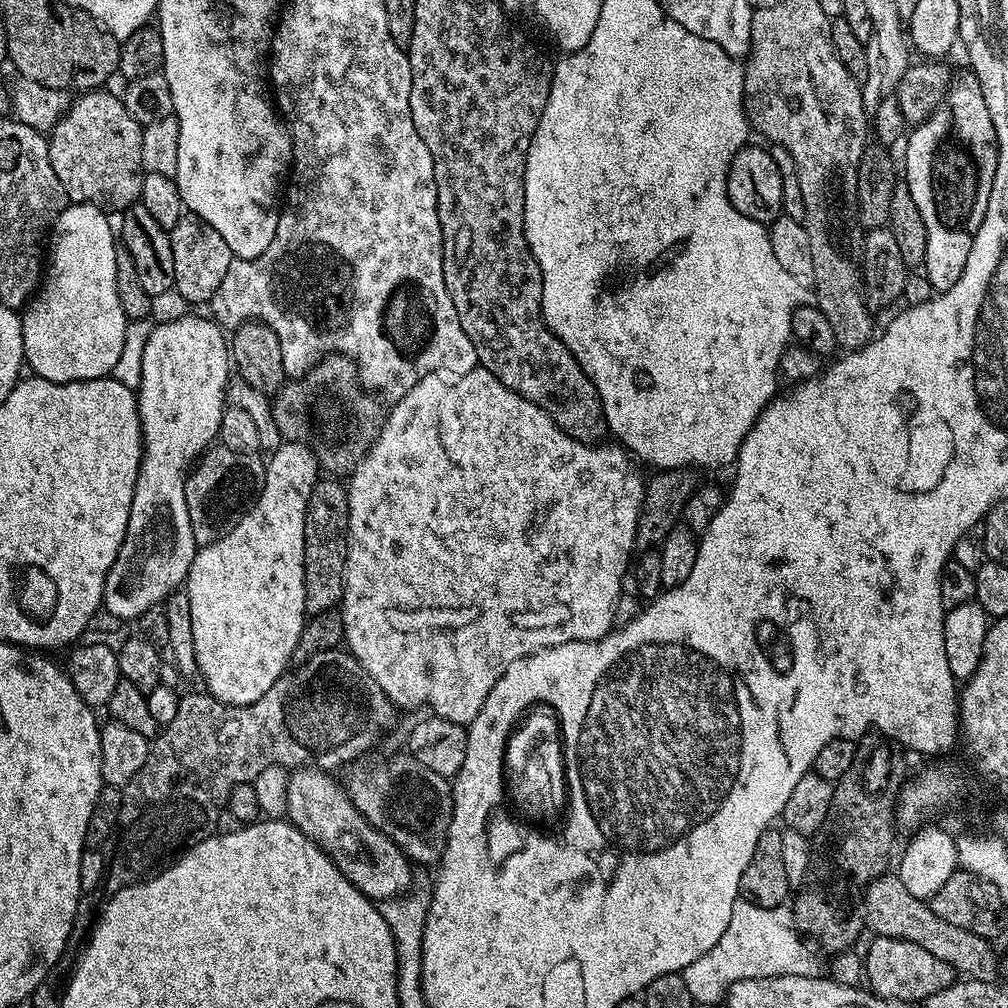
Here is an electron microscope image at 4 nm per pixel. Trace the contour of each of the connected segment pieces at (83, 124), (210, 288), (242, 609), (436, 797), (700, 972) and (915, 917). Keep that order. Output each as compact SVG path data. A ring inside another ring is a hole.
M88 90L73 99L68 113L52 128L47 137L50 166L54 166L54 174L58 174L58 182L62 182L62 190L74 204L93 204L101 210L131 208L137 203L145 178L142 166L142 134L144 129L126 110L123 99L119 95L111 96L108 90Z
M185 211L178 222L168 233L170 250L174 250L174 289L175 295L189 300L192 304L207 305L212 296L222 286L222 278L226 278L226 270L230 270L234 259L230 246L226 246L222 234L210 226L202 218L192 212Z
M281 443L280 447L267 457L264 466L264 489L259 502L244 515L242 522L238 522L238 526L234 526L234 530L230 530L230 534L226 534L226 538L222 538L213 544L197 547L196 557L190 566L186 581L190 622L192 623L194 650L196 651L196 671L199 679L204 679L205 685L203 684L203 687L208 695L224 704L246 706L258 702L258 698L262 698L262 694L266 694L266 690L270 690L270 686L274 686L278 682L278 678L284 675L286 669L293 663L293 661L291 662L292 655L297 654L300 647L300 635L306 623L304 610L304 603L306 602L306 590L304 589L304 523L306 522L308 499L312 489L318 483L316 472L318 473L316 456L305 444Z
M410 754L403 755L392 756L389 760L365 759L353 763L346 791L366 822L389 836L409 860L417 865L436 866L444 853L450 830L452 786L449 777L422 766L422 762Z
M736 900L731 910L730 923L715 946L706 954L683 969L681 976L695 1003L710 1004L725 997L729 986L734 982L750 978L781 977L782 974L799 974L802 977L816 976L821 973L820 956L806 942L794 921L793 911L785 905L778 907L760 907L749 900Z
M885 874L879 876L871 884L864 888L862 893L862 911L867 931L876 936L885 936L886 938L898 938L906 942L914 942L914 946L922 946L922 950L930 950L930 954L934 954L934 958L942 958L942 962L946 962L961 977L971 978L973 980L986 980L996 982L1001 979L1000 975L1000 959L998 952L994 947L993 941L982 938L978 934L970 934L970 930L962 930L962 926L950 926L950 922L938 918L938 914L934 914L931 903L926 900L914 898L914 894L910 894L910 890L905 886L903 879L899 875Z

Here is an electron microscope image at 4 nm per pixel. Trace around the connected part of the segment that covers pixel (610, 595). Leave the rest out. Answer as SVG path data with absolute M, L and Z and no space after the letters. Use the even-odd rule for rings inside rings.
M478 366L464 376L456 376L453 384L440 378L436 374L422 378L422 382L391 405L372 449L350 473L346 484L348 553L344 567L344 599L338 605L338 613L344 623L343 643L347 651L372 675L397 709L429 708L427 711L431 715L467 726L478 710L482 710L486 694L494 690L494 682L502 678L510 662L566 642L600 640L613 631L614 610L623 589L620 587L624 584L624 575L629 575L636 540L638 544L646 480L636 469L637 461L623 447L609 442L583 444L570 438L546 410L502 386L502 382L485 368Z

